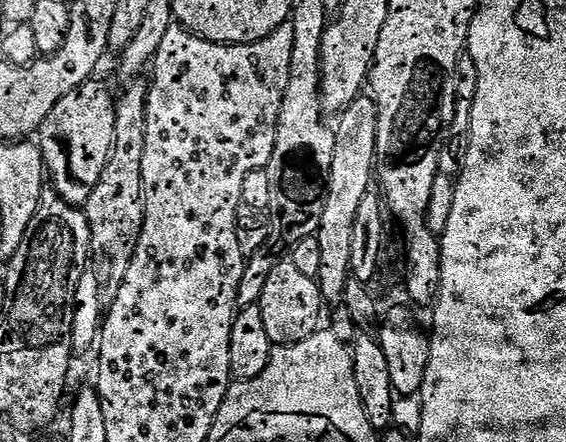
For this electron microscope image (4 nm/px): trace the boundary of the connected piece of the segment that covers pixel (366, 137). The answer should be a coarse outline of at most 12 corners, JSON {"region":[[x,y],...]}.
{"region":[[379,104],[338,115],[317,277],[338,305],[351,281],[353,228],[377,174]]}

